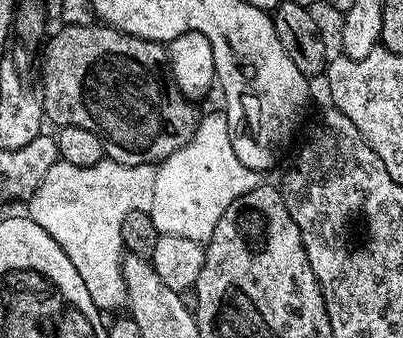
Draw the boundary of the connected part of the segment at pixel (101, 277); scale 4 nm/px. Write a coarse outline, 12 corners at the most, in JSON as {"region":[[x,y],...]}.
{"region":[[156,165],[50,172],[31,219],[95,306],[124,309],[123,222],[150,211]]}

